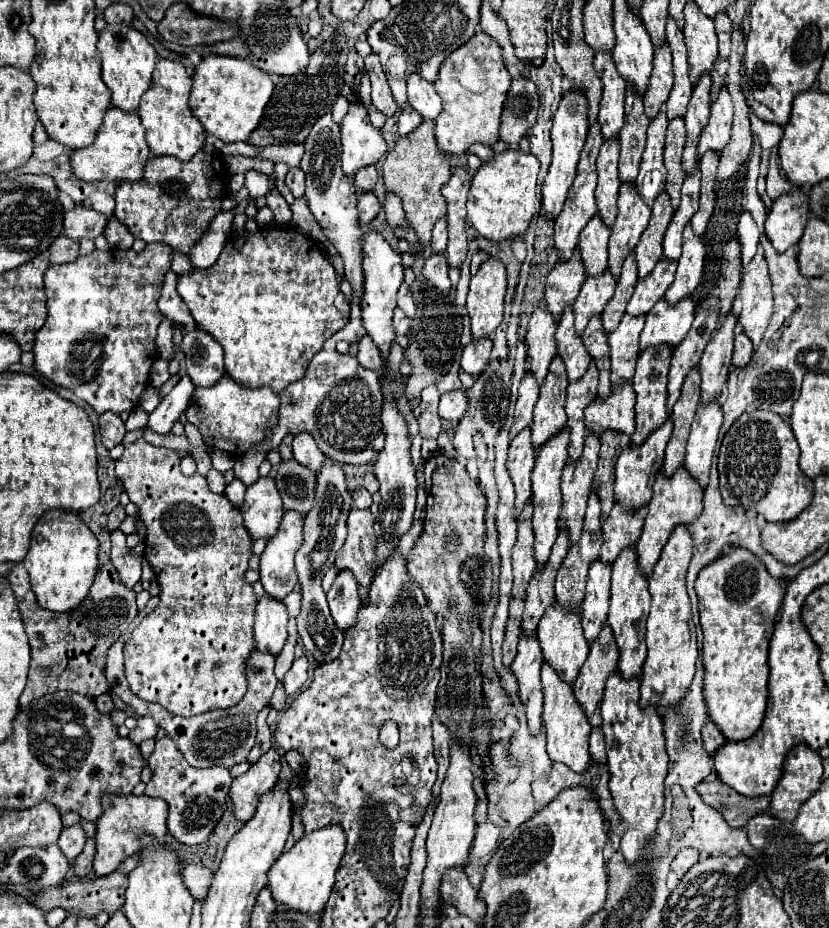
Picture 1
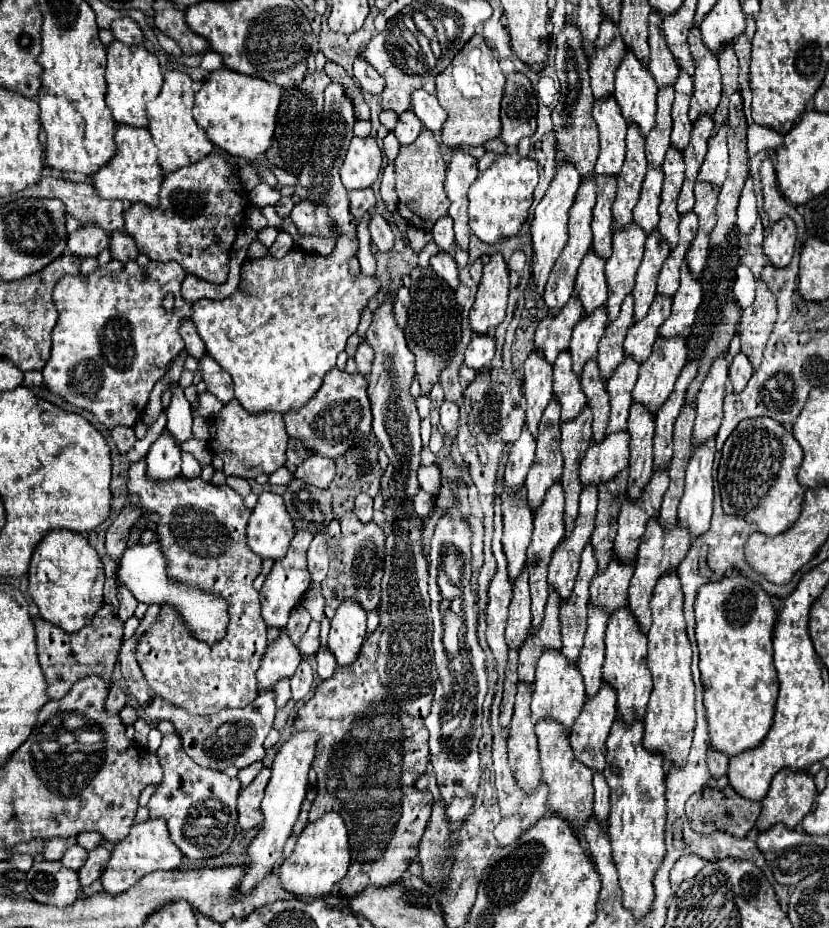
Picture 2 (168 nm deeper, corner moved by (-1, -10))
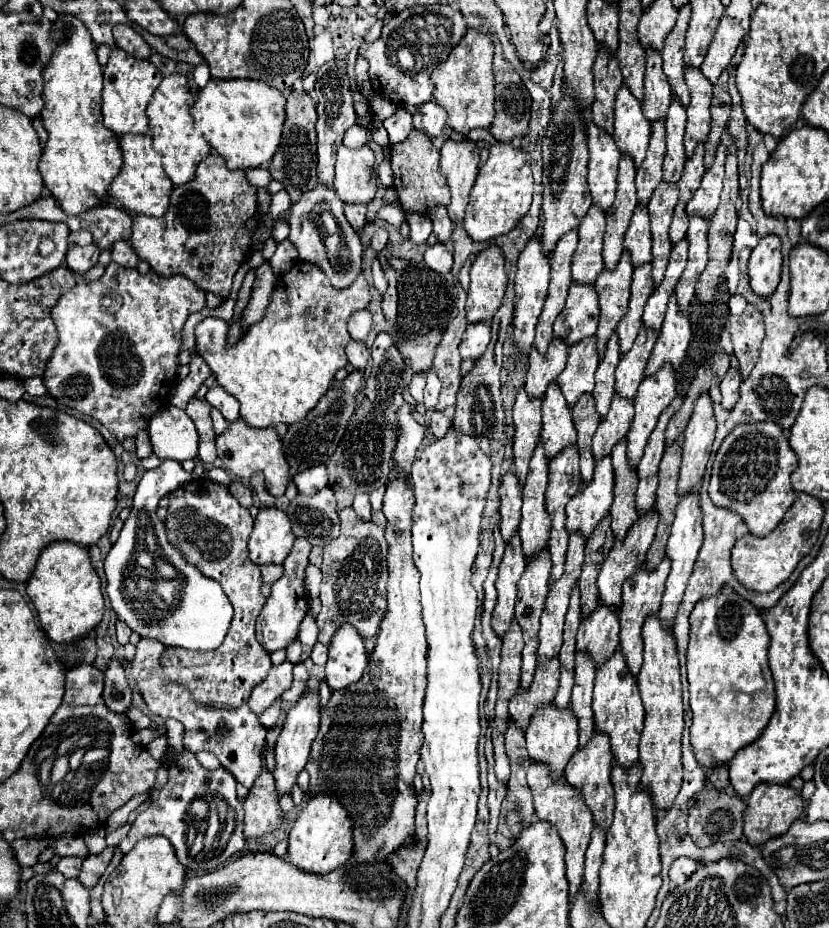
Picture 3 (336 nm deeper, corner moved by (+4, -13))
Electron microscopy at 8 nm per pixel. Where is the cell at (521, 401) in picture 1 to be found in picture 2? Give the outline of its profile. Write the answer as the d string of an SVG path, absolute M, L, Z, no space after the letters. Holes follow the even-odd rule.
M524 427L520 439L512 445L508 457L506 457L506 471L504 471L504 483L516 493L526 479L526 473L530 465L534 463L534 447L536 441L530 435L530 431Z

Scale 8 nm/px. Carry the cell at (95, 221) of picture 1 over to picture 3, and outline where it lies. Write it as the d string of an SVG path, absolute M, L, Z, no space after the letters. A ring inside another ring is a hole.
M91 242L91 244L87 244L87 246L73 244L73 246L69 246L69 250L67 250L65 262L67 262L67 266L69 266L75 274L83 274L83 272L87 272L89 268L93 268L93 266L97 264L99 254L101 254L101 250L95 246L95 242Z

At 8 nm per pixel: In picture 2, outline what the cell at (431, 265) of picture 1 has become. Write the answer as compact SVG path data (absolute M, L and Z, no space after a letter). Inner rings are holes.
M438 253L434 257L430 257L430 267L442 277L448 281L448 285L456 287L460 281L458 281L458 267L456 267L456 261L450 253Z

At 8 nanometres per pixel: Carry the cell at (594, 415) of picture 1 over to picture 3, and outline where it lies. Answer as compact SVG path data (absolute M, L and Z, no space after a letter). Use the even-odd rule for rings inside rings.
M603 456L595 462L595 474L591 482L581 484L575 496L571 496L567 504L567 526L569 532L583 532L587 538L597 520L601 520L611 504L613 504L613 488L615 488L615 474L609 456Z

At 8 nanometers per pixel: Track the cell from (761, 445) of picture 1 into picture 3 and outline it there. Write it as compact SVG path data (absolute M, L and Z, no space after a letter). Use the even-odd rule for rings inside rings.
M773 422L739 424L721 442L713 462L709 496L713 504L743 516L747 528L755 536L767 536L783 520L795 502L789 474L797 468L797 456L791 450L783 430Z

